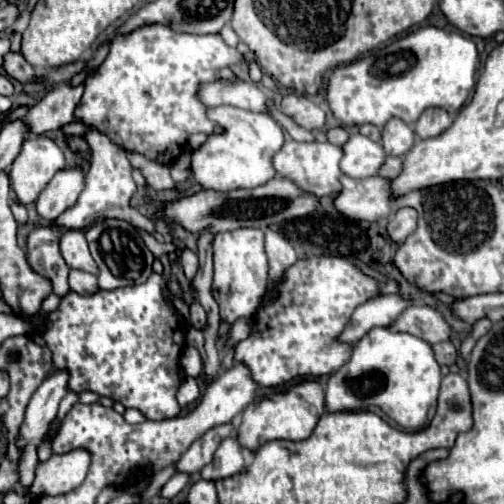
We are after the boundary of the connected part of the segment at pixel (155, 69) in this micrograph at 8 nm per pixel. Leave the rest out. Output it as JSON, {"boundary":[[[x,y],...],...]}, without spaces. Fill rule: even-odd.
{"boundary":[[[146,25],[132,31],[130,35],[116,35],[110,43],[106,61],[94,73],[90,73],[84,83],[84,95],[76,109],[76,119],[96,127],[100,133],[106,133],[116,145],[124,149],[140,151],[148,159],[170,165],[182,153],[182,145],[190,133],[218,131],[218,125],[206,117],[206,109],[198,101],[198,87],[206,81],[214,81],[218,77],[218,69],[234,65],[242,59],[242,53],[224,45],[220,35],[182,35],[174,33],[166,25]]]}

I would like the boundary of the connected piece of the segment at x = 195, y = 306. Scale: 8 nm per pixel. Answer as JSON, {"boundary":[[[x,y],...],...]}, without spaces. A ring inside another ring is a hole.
{"boundary":[[[192,301],[192,305],[190,305],[190,321],[192,321],[192,327],[206,329],[206,313],[200,307],[200,303],[196,303],[196,301]]]}

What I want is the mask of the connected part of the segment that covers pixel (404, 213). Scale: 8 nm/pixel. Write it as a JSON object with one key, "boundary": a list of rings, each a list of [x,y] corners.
{"boundary":[[[412,207],[398,209],[388,223],[388,235],[392,237],[394,243],[402,243],[410,233],[416,231],[416,225],[418,225],[418,213]]]}

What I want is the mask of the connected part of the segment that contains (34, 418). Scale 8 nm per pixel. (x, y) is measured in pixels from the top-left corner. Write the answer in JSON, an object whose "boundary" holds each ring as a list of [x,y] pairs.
{"boundary":[[[54,371],[52,375],[48,375],[44,379],[44,383],[36,389],[36,393],[32,395],[30,403],[28,403],[28,409],[26,409],[26,417],[24,417],[24,423],[20,427],[20,485],[22,487],[30,487],[32,485],[32,479],[34,479],[34,467],[38,463],[38,455],[36,455],[36,449],[42,441],[42,437],[46,435],[50,423],[56,419],[56,413],[58,413],[58,405],[62,401],[62,397],[68,393],[66,389],[66,383],[68,383],[68,373],[66,371]]]}

